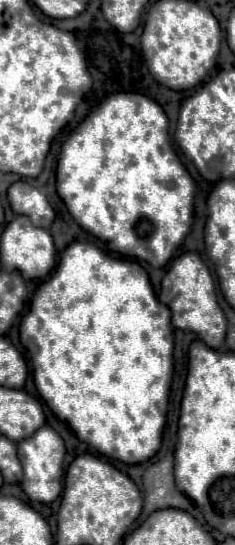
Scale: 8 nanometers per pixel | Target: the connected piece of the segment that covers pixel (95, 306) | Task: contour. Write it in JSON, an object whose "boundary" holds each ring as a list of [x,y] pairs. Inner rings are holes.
{"boundary":[[[75,241],[71,243],[59,257],[59,265],[55,271],[49,275],[45,283],[41,283],[33,295],[29,313],[21,321],[21,343],[27,349],[33,365],[33,379],[37,385],[39,395],[43,401],[49,405],[49,409],[63,421],[69,423],[69,427],[77,433],[81,441],[91,445],[95,451],[123,461],[123,463],[143,463],[151,459],[159,447],[161,447],[161,435],[165,427],[165,417],[167,417],[167,407],[169,407],[169,387],[171,387],[171,377],[173,377],[173,325],[171,325],[171,313],[169,307],[159,303],[159,299],[153,293],[149,273],[147,269],[131,259],[119,259],[103,249],[99,249],[93,243],[87,241]]]}

